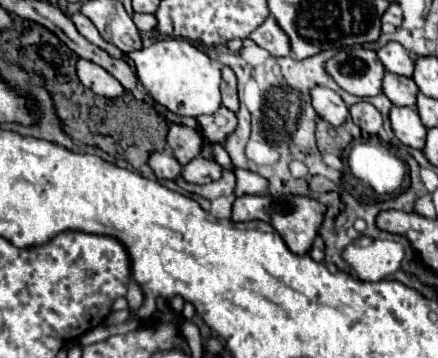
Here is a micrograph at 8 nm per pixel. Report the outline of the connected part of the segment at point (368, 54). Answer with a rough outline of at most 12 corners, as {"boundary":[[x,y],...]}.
{"boundary":[[363,46],[339,50],[327,64],[349,94],[381,94],[385,66]]}

